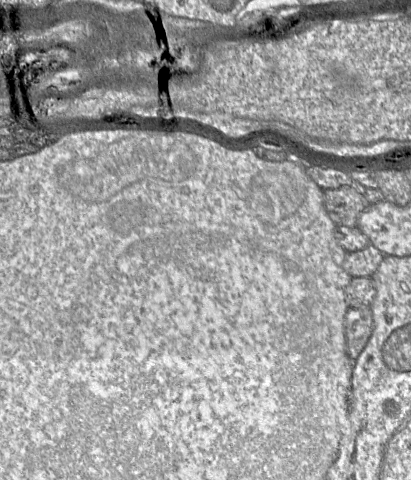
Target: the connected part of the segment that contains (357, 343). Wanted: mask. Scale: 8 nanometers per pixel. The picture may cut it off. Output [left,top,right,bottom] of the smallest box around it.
[345,306,373,360]

